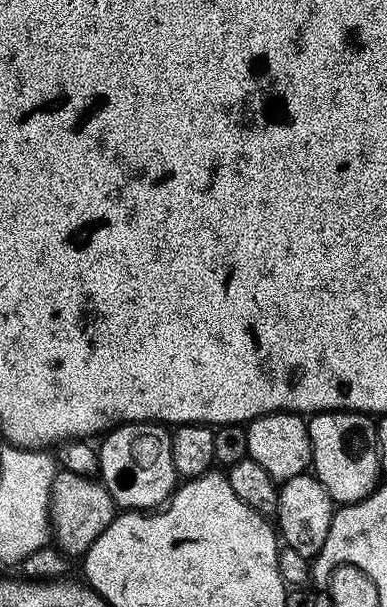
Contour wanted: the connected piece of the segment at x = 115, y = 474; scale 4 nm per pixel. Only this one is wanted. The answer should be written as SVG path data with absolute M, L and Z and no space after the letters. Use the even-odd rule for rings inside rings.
M123 422L100 439L96 447L99 481L122 511L152 512L169 501L179 485L175 460L171 460L172 439L172 433L156 422Z

